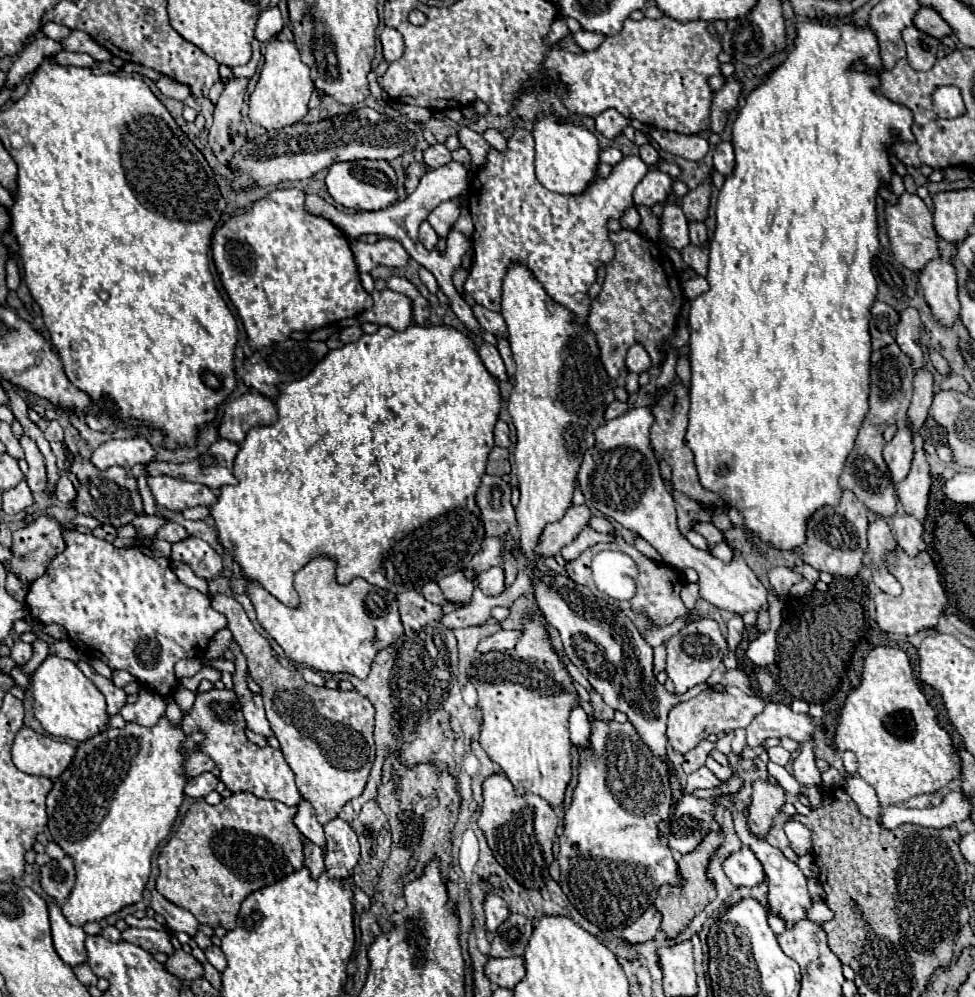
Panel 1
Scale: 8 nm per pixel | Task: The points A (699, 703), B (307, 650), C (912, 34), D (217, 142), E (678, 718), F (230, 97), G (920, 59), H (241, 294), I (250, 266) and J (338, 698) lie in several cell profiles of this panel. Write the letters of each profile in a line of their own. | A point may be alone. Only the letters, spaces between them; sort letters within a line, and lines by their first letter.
A E
B
C G
D F
H I
J

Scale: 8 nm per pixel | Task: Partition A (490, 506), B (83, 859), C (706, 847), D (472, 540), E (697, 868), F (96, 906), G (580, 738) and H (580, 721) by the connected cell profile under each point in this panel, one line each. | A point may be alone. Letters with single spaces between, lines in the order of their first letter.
A
B F
C E
D
G H

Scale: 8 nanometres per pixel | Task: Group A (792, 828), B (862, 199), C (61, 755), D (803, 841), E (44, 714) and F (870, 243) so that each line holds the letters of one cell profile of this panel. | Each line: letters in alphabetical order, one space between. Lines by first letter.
A D
B F
C
E

